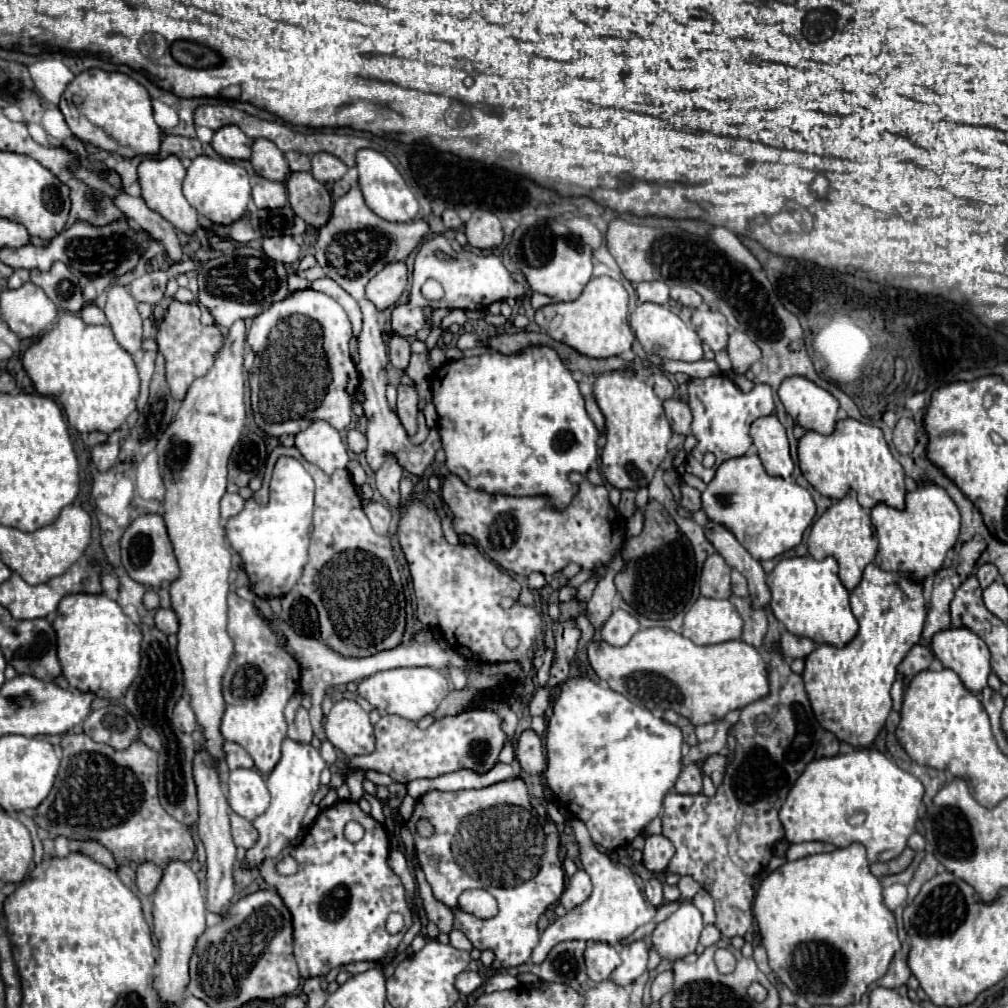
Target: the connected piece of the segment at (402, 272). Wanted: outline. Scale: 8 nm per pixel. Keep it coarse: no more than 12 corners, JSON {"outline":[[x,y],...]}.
{"outline":[[403,261],[387,265],[365,289],[377,309],[399,301],[409,281]]}

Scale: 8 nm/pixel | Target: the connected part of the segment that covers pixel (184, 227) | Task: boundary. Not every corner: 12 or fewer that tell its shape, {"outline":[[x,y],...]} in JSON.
{"outline":[[175,155],[143,159],[141,197],[191,235],[197,211],[181,193],[185,167]]}

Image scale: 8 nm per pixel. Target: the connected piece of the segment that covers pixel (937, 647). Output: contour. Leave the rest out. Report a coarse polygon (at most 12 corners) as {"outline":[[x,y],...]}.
{"outline":[[967,627],[933,635],[943,667],[961,675],[969,691],[983,691],[991,653]]}

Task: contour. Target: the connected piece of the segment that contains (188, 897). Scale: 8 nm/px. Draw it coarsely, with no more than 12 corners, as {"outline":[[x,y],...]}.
{"outline":[[179,859],[153,893],[155,987],[177,1003],[205,931],[205,897]]}

